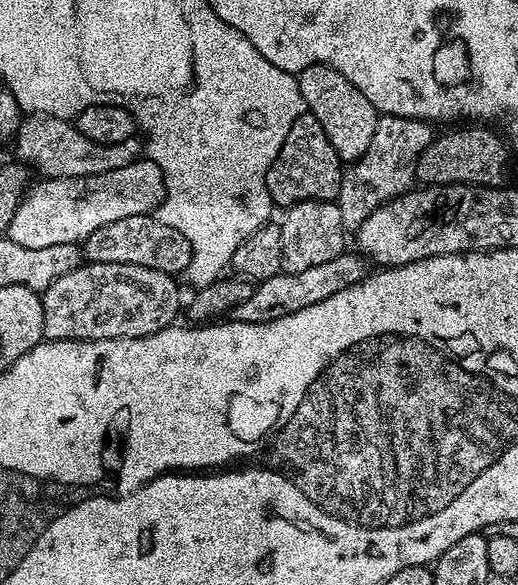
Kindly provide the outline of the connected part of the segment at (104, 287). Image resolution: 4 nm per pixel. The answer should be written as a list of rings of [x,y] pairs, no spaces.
[[[83,262],[76,270],[56,278],[41,293],[44,306],[43,337],[48,340],[107,340],[108,338],[140,338],[171,327],[178,316],[178,284],[173,275],[148,266],[128,262]]]

